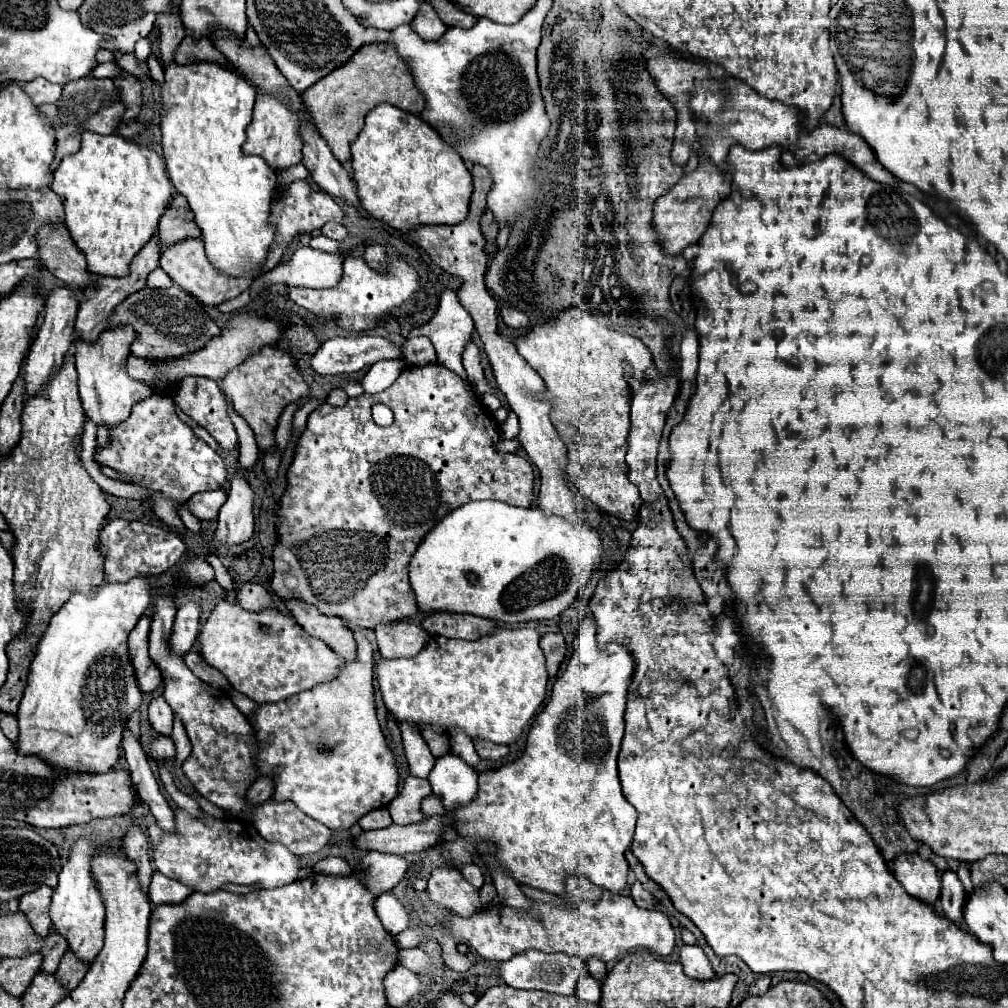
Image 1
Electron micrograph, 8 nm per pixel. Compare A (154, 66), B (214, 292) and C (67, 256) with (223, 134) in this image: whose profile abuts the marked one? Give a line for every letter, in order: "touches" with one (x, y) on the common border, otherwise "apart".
A: touches (164, 77)
B: touches (216, 268)
C: apart

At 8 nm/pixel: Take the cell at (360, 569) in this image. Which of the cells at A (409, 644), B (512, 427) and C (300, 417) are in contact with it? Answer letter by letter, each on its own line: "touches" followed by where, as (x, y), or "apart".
A: touches (387, 622)
B: touches (499, 431)
C: touches (308, 418)

